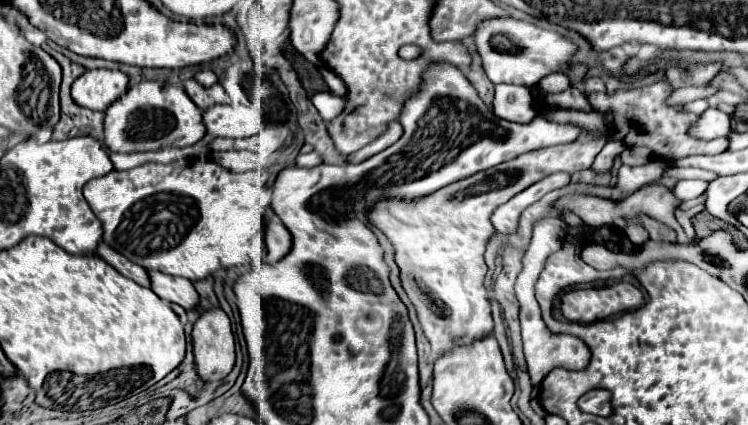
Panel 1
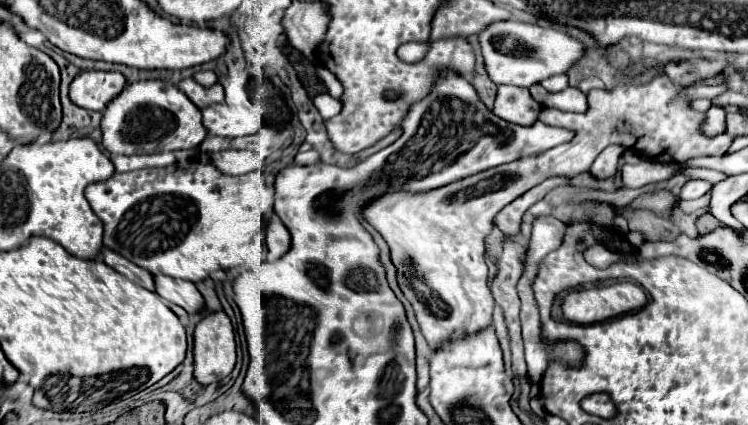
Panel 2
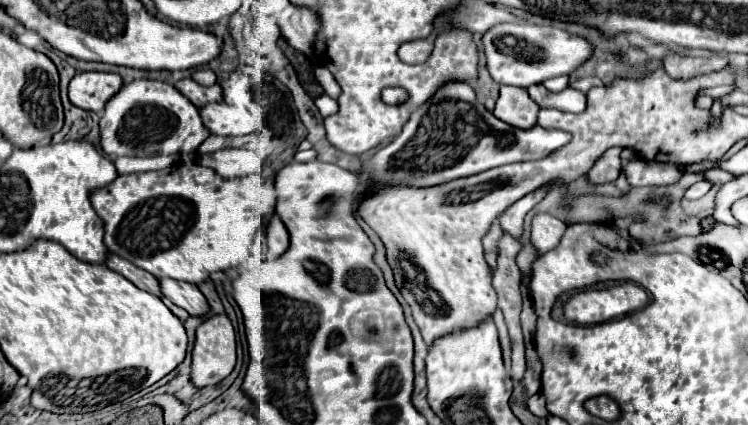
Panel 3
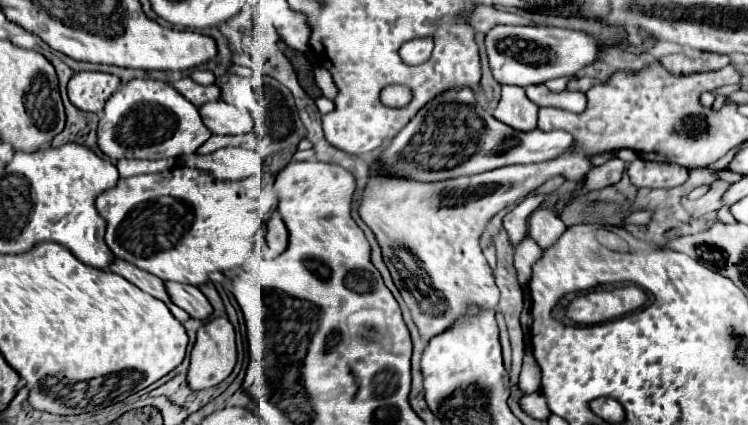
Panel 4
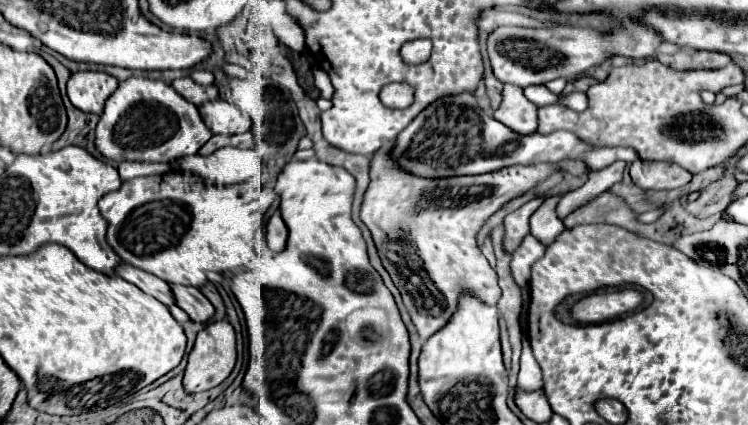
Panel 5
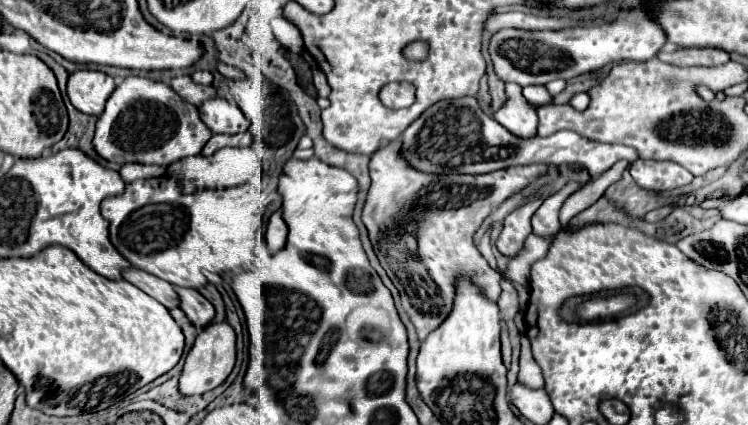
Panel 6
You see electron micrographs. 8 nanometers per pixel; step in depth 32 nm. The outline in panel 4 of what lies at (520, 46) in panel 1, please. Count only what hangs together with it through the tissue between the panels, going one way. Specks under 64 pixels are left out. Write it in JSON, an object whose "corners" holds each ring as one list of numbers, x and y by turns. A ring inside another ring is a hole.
{"corners":[[502,24,492,28,486,38,486,54,492,76,500,84,514,84,514,86,532,86,542,84,546,80,568,76,572,78,580,68,596,60,598,46,592,36,584,32,574,32,566,28,554,26,512,26]]}

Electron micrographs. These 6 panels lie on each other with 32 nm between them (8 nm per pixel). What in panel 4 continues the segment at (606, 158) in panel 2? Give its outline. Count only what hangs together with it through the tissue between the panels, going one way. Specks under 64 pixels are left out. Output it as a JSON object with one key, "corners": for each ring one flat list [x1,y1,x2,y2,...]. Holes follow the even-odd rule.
{"corners":[[610,158,608,162,592,168,592,172,588,174,588,182,586,182,586,190,592,188,604,188,608,184,616,184,624,172,624,162,620,158]]}

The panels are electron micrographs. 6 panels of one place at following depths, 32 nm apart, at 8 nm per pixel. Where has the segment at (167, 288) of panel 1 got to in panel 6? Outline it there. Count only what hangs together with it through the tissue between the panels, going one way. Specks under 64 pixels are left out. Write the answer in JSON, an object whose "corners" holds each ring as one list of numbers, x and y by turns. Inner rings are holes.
{"corners":[[176,288,176,294,180,294,180,308,186,312,188,320,196,326,206,326,214,318,214,306,192,288]]}

